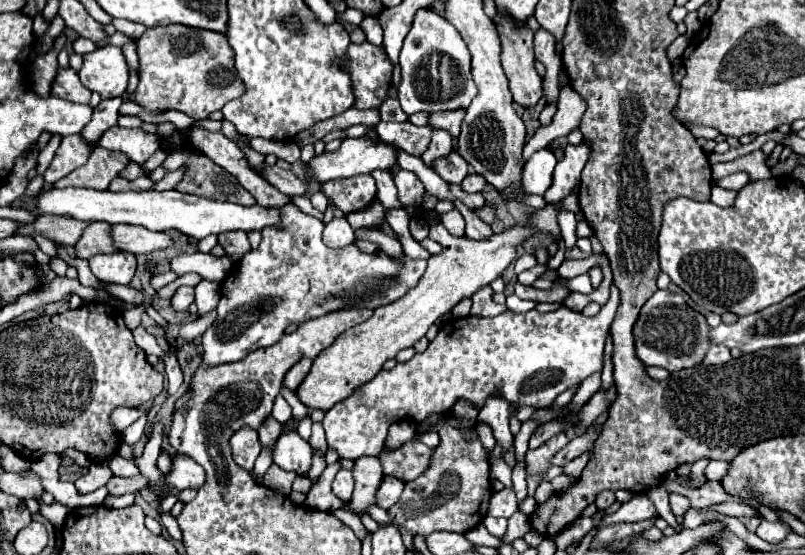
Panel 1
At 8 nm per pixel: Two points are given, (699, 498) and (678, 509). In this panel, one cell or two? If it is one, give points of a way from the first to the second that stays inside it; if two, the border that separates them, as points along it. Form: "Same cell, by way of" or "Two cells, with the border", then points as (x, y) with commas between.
Two cells, with the border (671, 493), (678, 493), (687, 496), (690, 499), (691, 507)

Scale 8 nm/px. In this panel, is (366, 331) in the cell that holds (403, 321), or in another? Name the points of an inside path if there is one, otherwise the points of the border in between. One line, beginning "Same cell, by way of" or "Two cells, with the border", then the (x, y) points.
Same cell, by way of (385, 331)

